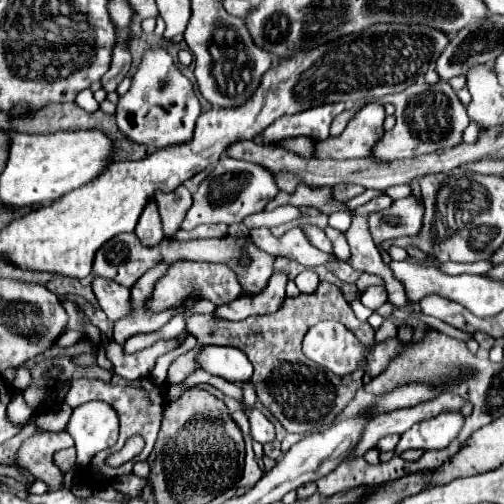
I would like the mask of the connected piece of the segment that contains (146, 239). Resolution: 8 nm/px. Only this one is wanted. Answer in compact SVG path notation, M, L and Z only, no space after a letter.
M149 201L139 217L139 223L135 227L135 235L139 237L139 241L145 245L145 247L153 247L157 245L163 237L163 223L161 223L161 217L157 213L157 203L155 201Z

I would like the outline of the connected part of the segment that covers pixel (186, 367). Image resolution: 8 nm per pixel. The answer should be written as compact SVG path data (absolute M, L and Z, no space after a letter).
M195 347L195 349L191 349L189 353L185 353L185 355L181 355L179 359L175 359L175 361L171 363L171 367L169 367L167 381L169 381L169 383L181 383L181 381L187 379L193 371L197 371L197 369L199 369L199 363L197 363L197 353L199 353L199 351L201 351L201 349Z

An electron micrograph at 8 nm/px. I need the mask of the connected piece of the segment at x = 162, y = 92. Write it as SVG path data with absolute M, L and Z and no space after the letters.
M153 49L143 55L143 61L133 77L131 89L117 103L117 127L133 143L147 145L151 151L189 143L195 121L201 115L201 105L193 93L191 81L179 71L177 63L165 49Z

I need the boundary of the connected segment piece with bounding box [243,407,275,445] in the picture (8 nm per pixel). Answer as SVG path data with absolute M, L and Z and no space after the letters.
M243 407L245 413L249 415L249 423L251 423L251 437L259 443L271 443L275 441L275 427L273 423L261 413L261 411L249 411L247 407Z

